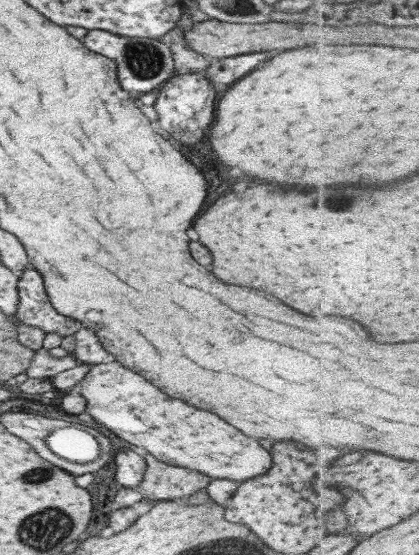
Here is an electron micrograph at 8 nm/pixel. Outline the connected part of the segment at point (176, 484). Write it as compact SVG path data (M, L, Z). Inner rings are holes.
M148 453L144 455L145 468L136 490L141 497L153 499L154 501L181 501L192 493L200 491L208 486L210 478L192 473L188 469L170 467L160 461L154 461Z

